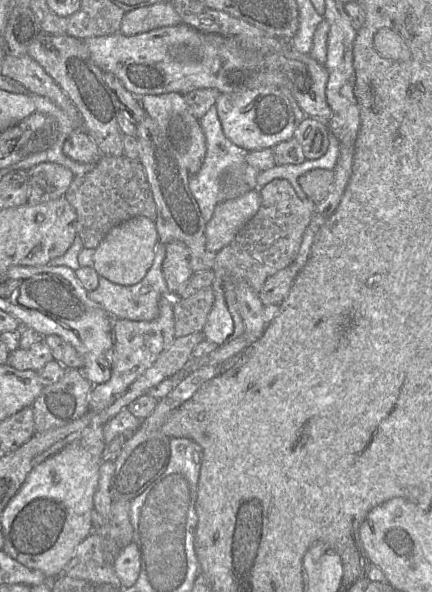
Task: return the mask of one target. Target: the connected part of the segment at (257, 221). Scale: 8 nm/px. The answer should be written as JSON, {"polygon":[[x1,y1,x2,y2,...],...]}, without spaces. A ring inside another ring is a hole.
{"polygon":[[274,179,258,191,261,204,257,213,215,256,212,282,214,303,201,333,204,340,215,343,218,347,228,342,234,331,234,322,226,302,224,282,231,285,234,308,237,307,235,284,238,281,248,283,259,293,268,277,289,266,296,258,316,205,311,200,303,202,285,179]]}

